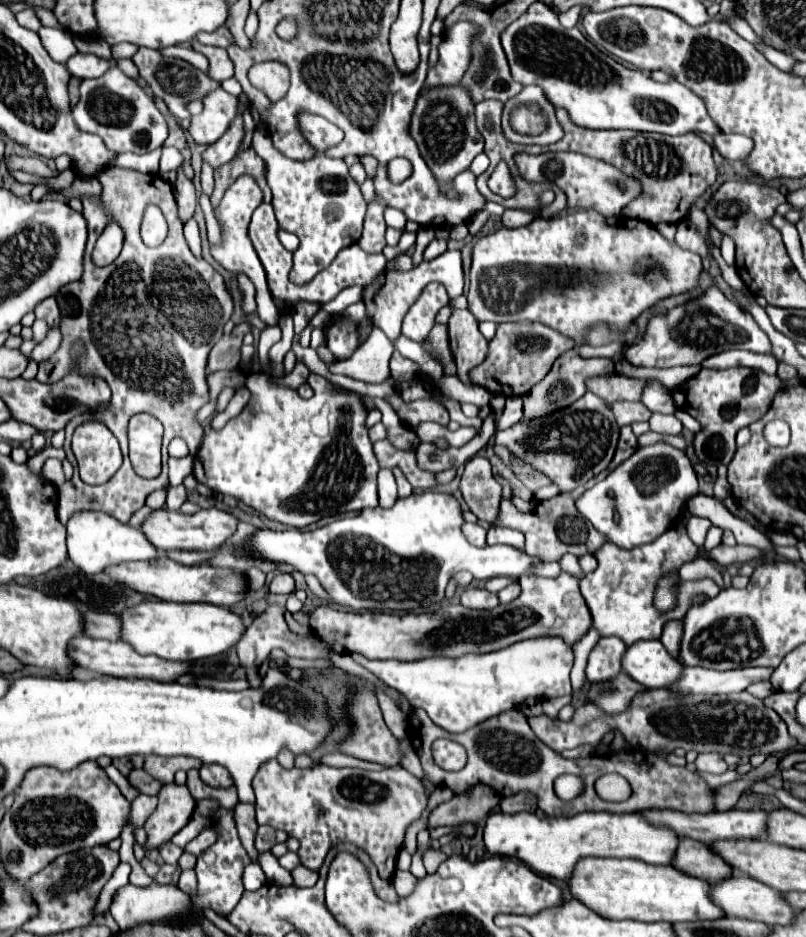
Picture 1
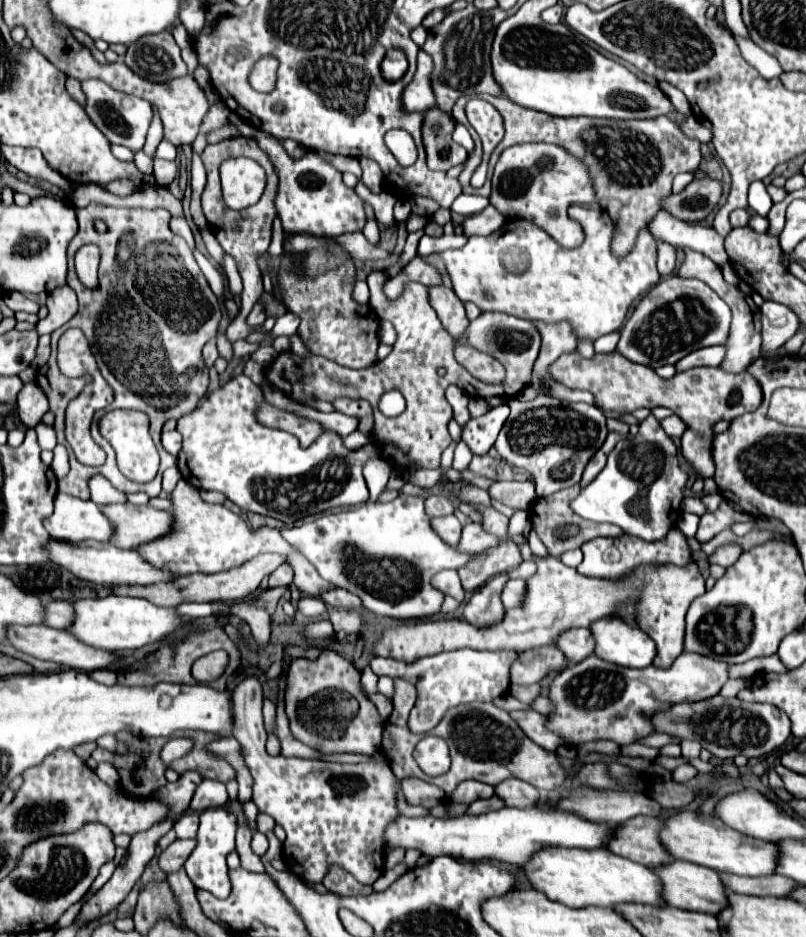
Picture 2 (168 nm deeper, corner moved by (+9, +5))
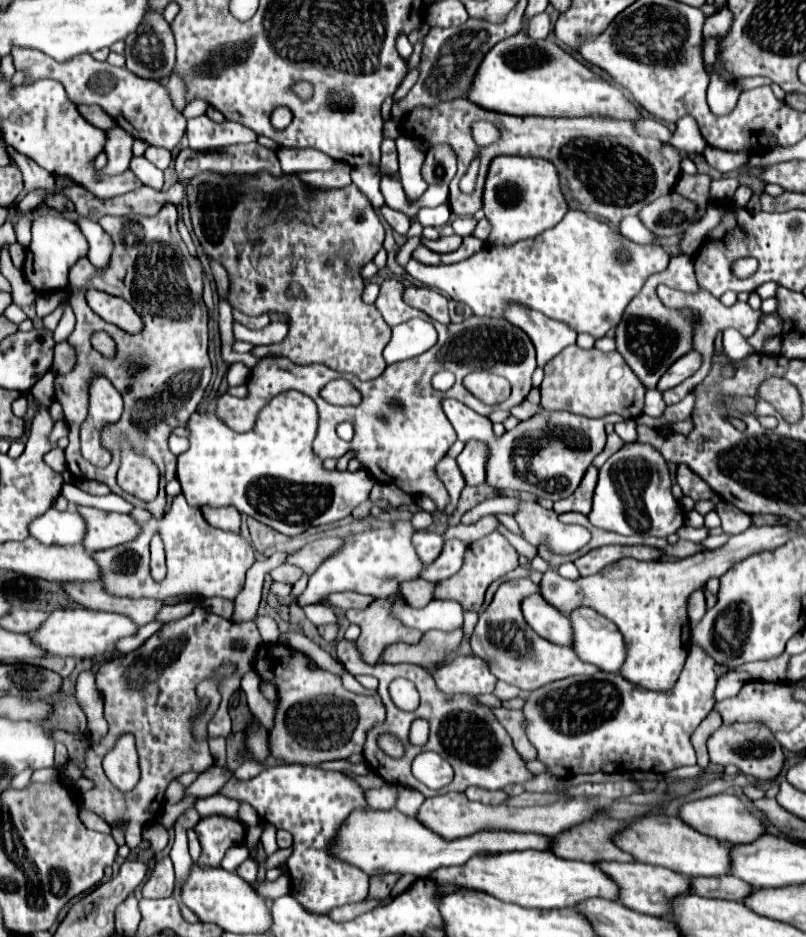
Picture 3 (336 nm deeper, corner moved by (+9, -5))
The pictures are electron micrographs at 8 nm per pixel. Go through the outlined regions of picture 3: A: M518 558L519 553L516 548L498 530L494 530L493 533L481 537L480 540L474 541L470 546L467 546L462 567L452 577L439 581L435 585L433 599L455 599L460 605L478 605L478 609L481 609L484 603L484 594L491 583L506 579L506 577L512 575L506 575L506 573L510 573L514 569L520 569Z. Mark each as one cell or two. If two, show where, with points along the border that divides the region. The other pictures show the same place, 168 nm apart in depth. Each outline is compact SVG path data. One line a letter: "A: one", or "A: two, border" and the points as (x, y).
A: one

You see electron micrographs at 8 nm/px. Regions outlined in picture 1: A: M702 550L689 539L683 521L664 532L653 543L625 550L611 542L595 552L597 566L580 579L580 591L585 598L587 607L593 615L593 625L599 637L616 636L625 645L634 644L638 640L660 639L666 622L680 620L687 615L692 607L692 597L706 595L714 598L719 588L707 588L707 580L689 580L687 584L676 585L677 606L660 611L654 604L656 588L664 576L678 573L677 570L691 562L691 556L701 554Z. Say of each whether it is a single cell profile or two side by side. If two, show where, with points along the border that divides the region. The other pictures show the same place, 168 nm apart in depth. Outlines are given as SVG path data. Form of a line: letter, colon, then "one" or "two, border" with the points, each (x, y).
A: one

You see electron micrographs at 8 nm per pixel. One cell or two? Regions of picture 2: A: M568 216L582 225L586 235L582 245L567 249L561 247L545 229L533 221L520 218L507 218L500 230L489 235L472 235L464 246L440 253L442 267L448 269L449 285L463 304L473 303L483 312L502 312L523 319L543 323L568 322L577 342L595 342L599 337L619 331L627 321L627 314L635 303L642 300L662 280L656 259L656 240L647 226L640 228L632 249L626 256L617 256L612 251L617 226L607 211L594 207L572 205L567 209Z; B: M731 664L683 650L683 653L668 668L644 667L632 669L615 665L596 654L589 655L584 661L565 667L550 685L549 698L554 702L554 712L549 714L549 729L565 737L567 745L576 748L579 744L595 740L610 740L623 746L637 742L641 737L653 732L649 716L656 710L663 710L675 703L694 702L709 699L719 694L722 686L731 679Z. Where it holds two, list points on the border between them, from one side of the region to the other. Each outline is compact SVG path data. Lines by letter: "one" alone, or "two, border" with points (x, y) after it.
A: one
B: one

